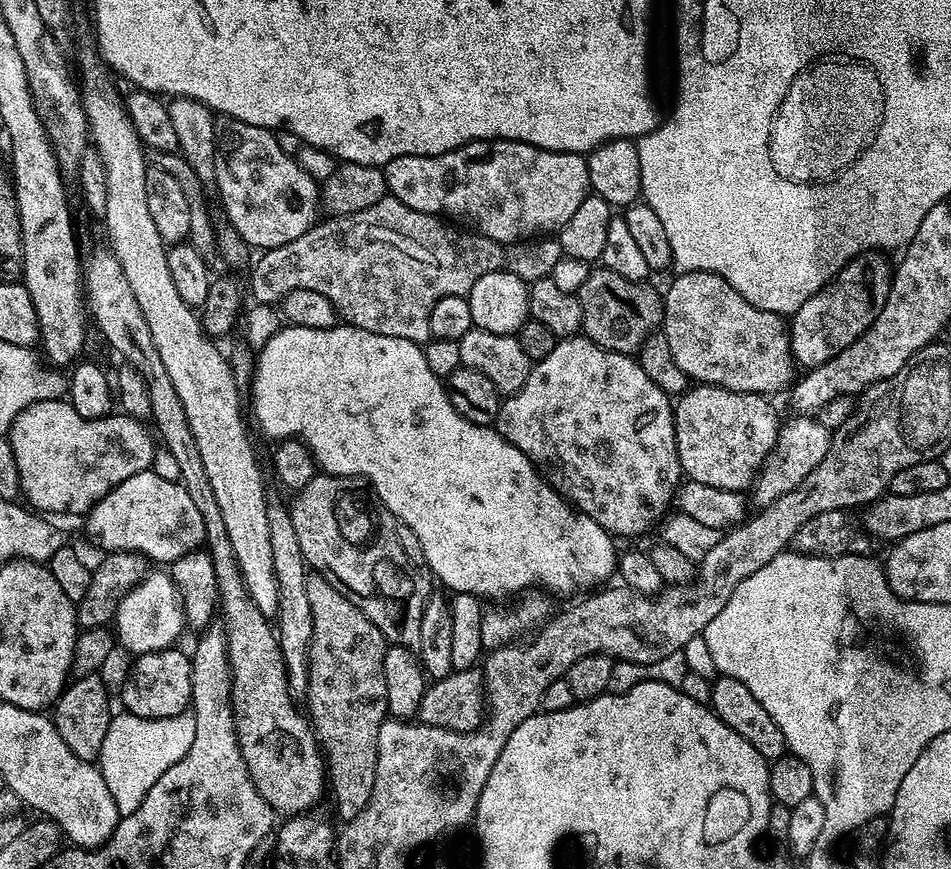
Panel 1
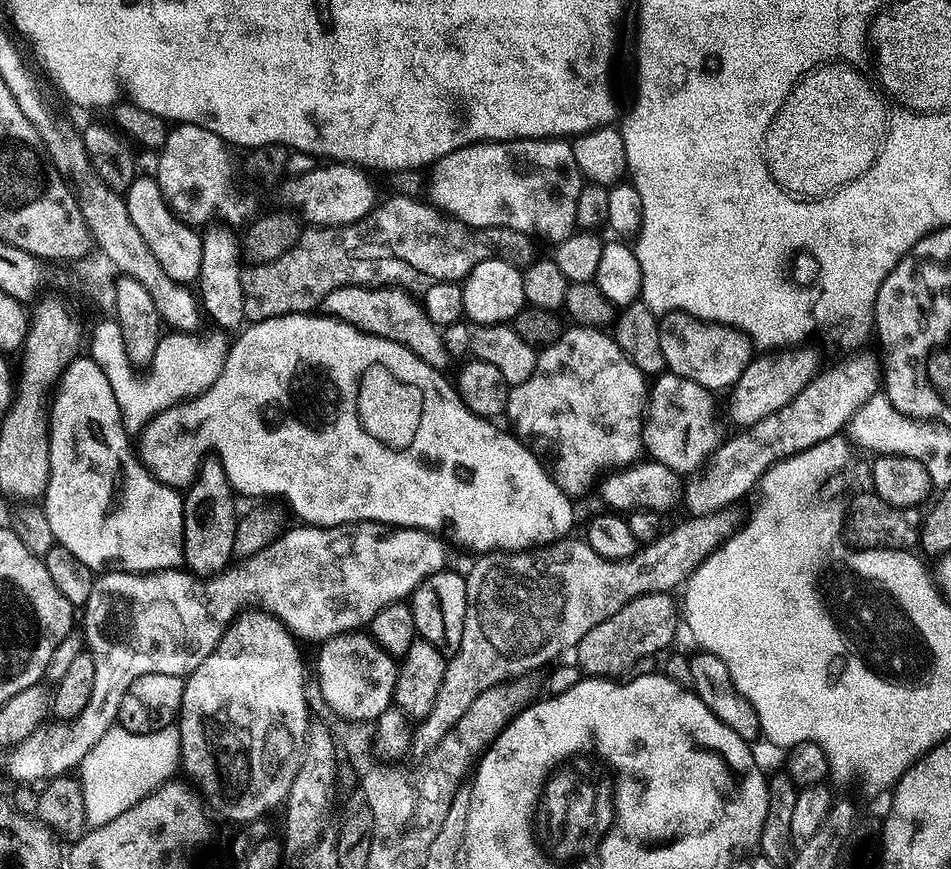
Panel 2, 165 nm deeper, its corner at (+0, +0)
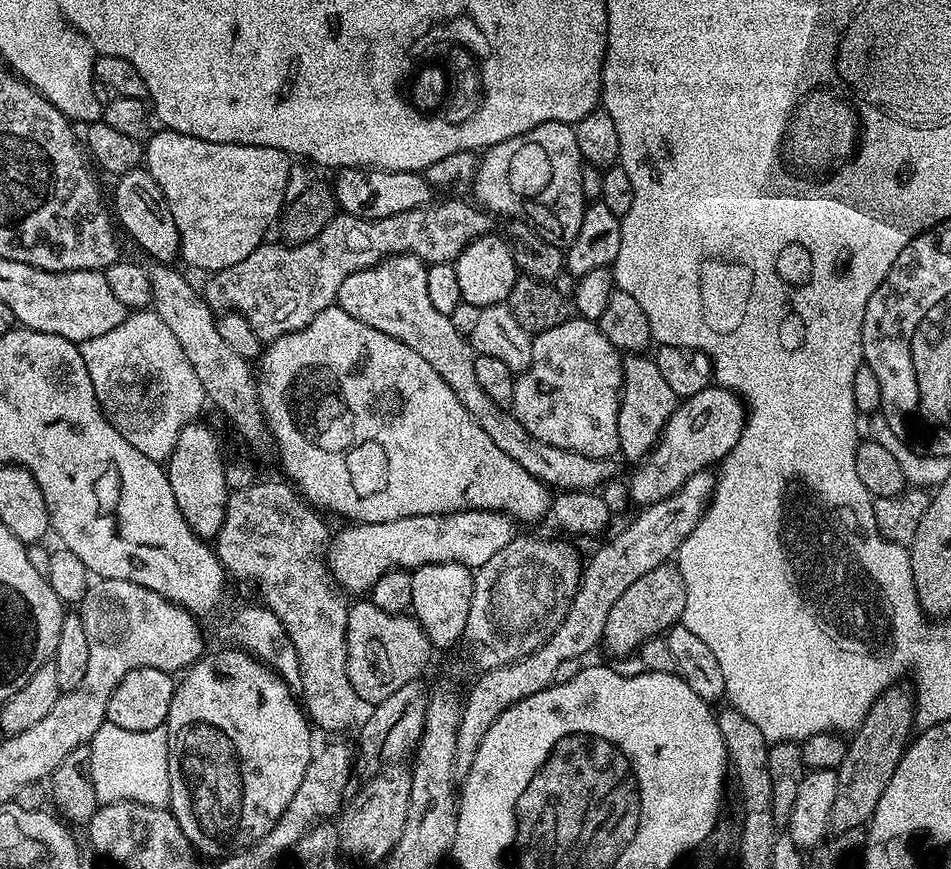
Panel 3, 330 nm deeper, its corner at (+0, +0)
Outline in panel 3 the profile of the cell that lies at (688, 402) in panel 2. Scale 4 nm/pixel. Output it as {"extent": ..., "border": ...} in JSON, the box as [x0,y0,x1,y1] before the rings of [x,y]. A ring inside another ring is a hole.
{"extent":[618,354,678,462],"border":[[[628,354],[623,357],[623,361],[624,385],[620,387],[618,406],[619,455],[632,460],[631,462],[639,462],[652,451],[653,446],[660,439],[664,424],[678,406],[678,397],[662,378],[655,359],[644,354]]]}

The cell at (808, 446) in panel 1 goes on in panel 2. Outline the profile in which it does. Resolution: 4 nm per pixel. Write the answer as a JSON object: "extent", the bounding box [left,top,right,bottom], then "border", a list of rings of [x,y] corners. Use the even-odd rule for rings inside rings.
{"extent":[410,510,742,758],"border":[[[721,510],[719,512],[701,512],[692,514],[689,520],[681,522],[677,528],[669,527],[659,538],[651,542],[645,543],[638,551],[628,560],[607,560],[602,558],[602,554],[594,554],[594,550],[583,539],[572,540],[573,538],[565,538],[556,540],[552,544],[545,544],[538,548],[525,550],[522,552],[486,552],[475,557],[476,560],[472,564],[472,569],[466,572],[464,581],[466,582],[466,622],[462,622],[462,646],[454,653],[453,656],[447,657],[448,665],[446,666],[446,674],[442,678],[442,686],[438,686],[438,698],[434,698],[434,706],[429,710],[427,716],[419,721],[415,727],[412,736],[412,747],[410,749],[413,757],[419,758],[424,756],[434,745],[442,740],[448,733],[449,729],[454,727],[458,722],[458,718],[462,718],[464,711],[470,706],[470,702],[474,702],[474,698],[478,698],[478,694],[482,694],[486,690],[490,690],[496,684],[502,684],[506,680],[514,680],[517,678],[527,677],[528,672],[532,672],[535,668],[540,668],[543,664],[560,656],[564,651],[575,649],[578,642],[582,642],[582,638],[586,638],[586,634],[590,634],[590,630],[594,630],[594,626],[598,626],[598,622],[606,622],[606,618],[610,618],[610,614],[618,614],[618,610],[622,610],[622,606],[626,606],[626,602],[630,602],[639,596],[646,594],[654,594],[655,592],[671,593],[672,588],[679,589],[681,585],[687,581],[692,575],[692,571],[705,560],[711,552],[720,548],[737,530],[741,527],[742,518],[736,510]]]}

